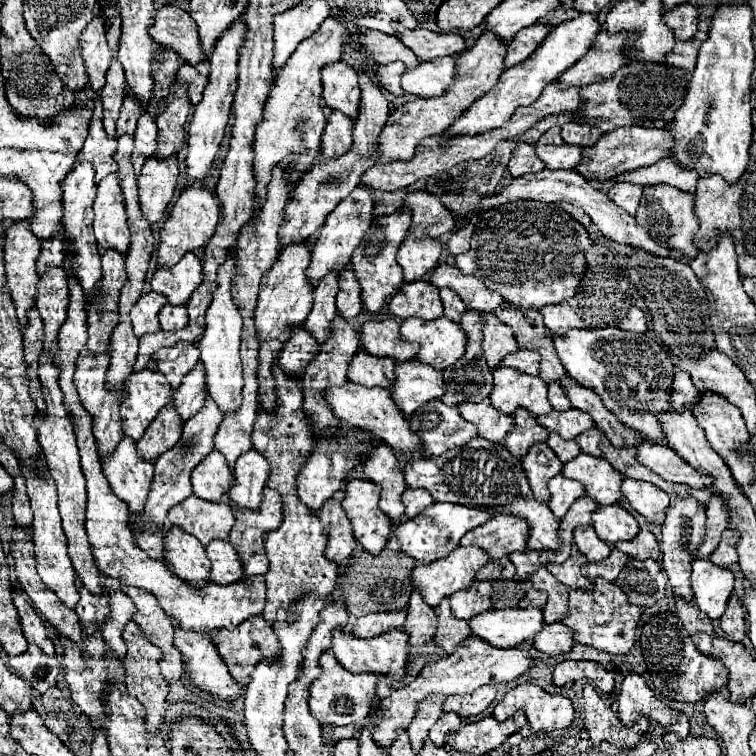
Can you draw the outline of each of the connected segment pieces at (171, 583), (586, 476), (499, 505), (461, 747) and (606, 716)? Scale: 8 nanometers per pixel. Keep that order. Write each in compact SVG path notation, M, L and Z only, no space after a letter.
M69 276L69 314L65 320L65 326L59 330L59 348L55 352L55 366L59 368L59 388L63 392L63 404L71 416L71 422L75 426L75 436L77 436L77 446L79 446L79 456L81 456L81 468L87 478L87 534L89 534L89 544L93 548L95 562L99 570L105 576L119 578L123 584L131 584L137 588L143 588L151 592L161 608L173 618L173 624L181 626L183 630L193 630L201 634L211 634L213 630L221 628L235 628L243 618L249 618L251 614L261 614L263 612L263 602L265 602L265 582L263 578L245 578L239 582L233 582L229 586L221 586L215 582L207 582L201 588L195 588L191 582L177 578L163 560L151 560L147 554L135 546L135 538L129 526L129 516L131 510L129 506L113 494L113 490L107 486L107 480L103 478L103 470L99 466L99 450L95 436L91 432L93 428L93 418L91 414L83 408L75 384L73 384L73 372L75 372L75 362L81 350L85 348L87 342L87 302L83 296L83 288L77 282L75 276Z
M577 454L561 470L565 478L577 480L583 484L585 494L591 496L599 506L615 504L621 498L621 480L623 476L605 460L591 454Z
M477 436L473 442L447 450L441 456L411 458L403 474L407 486L425 488L435 500L463 504L467 508L485 510L489 514L515 514L525 518L529 524L529 550L555 550L561 546L557 538L559 520L551 514L547 504L533 498L521 460L515 458L503 444L487 442L485 438Z
M517 712L505 722L495 720L493 716L467 722L461 730L449 736L449 746L459 752L489 752L501 746L513 732L525 724L525 714Z
M591 684L583 686L583 698L585 698L585 728L591 734L593 746L607 740L619 748L631 748L639 742L641 734L649 726L647 718L639 718L633 726L625 726L619 720L617 712L613 712L609 702Z

